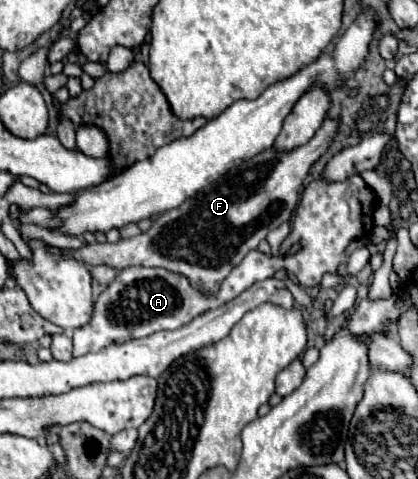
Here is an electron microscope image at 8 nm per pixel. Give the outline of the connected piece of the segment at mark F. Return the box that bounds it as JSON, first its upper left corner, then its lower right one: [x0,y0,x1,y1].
[61,119,339,291]

